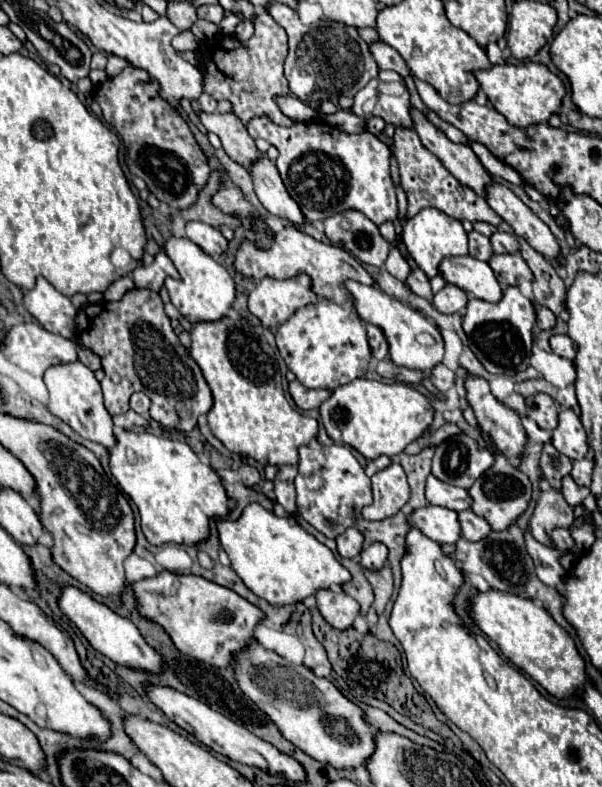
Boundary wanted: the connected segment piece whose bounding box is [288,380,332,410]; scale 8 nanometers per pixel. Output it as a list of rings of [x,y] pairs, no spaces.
[[[298,380],[290,382],[288,386],[290,390],[290,396],[294,400],[294,404],[302,410],[312,410],[312,408],[318,408],[332,392],[330,390],[310,390],[310,388],[304,388]]]

